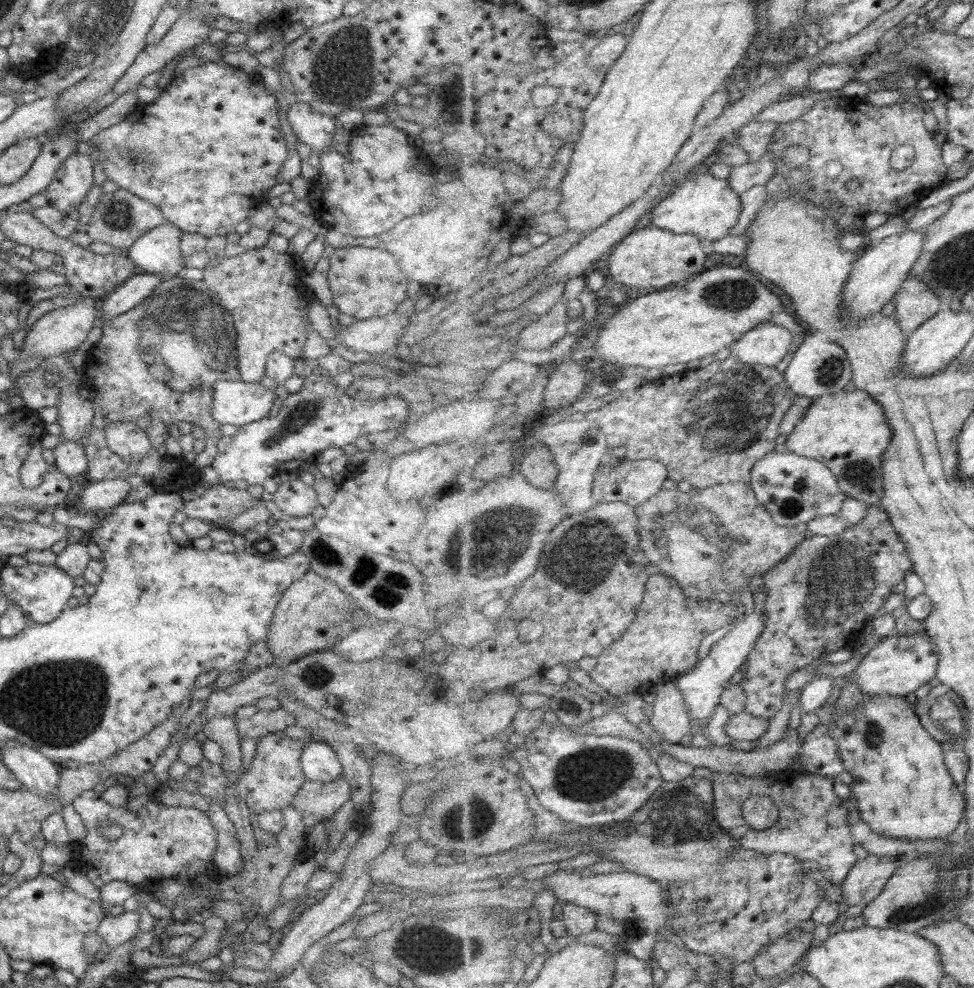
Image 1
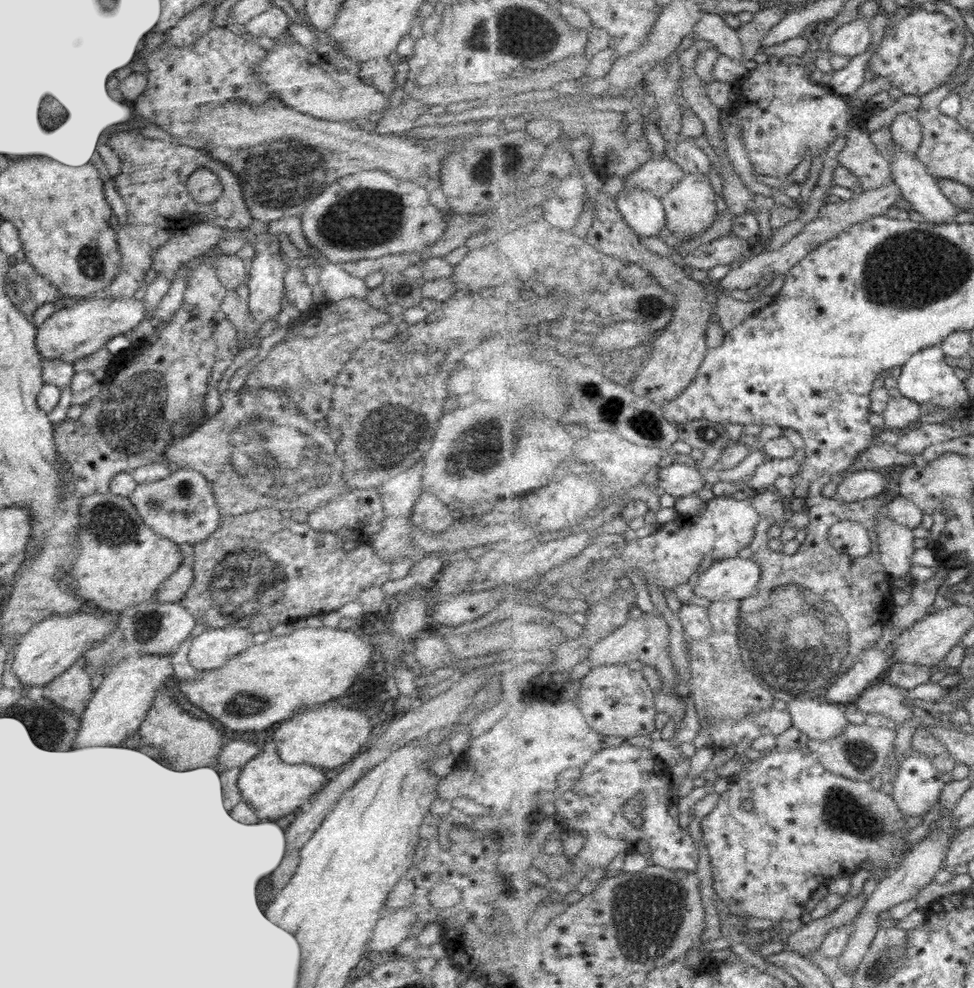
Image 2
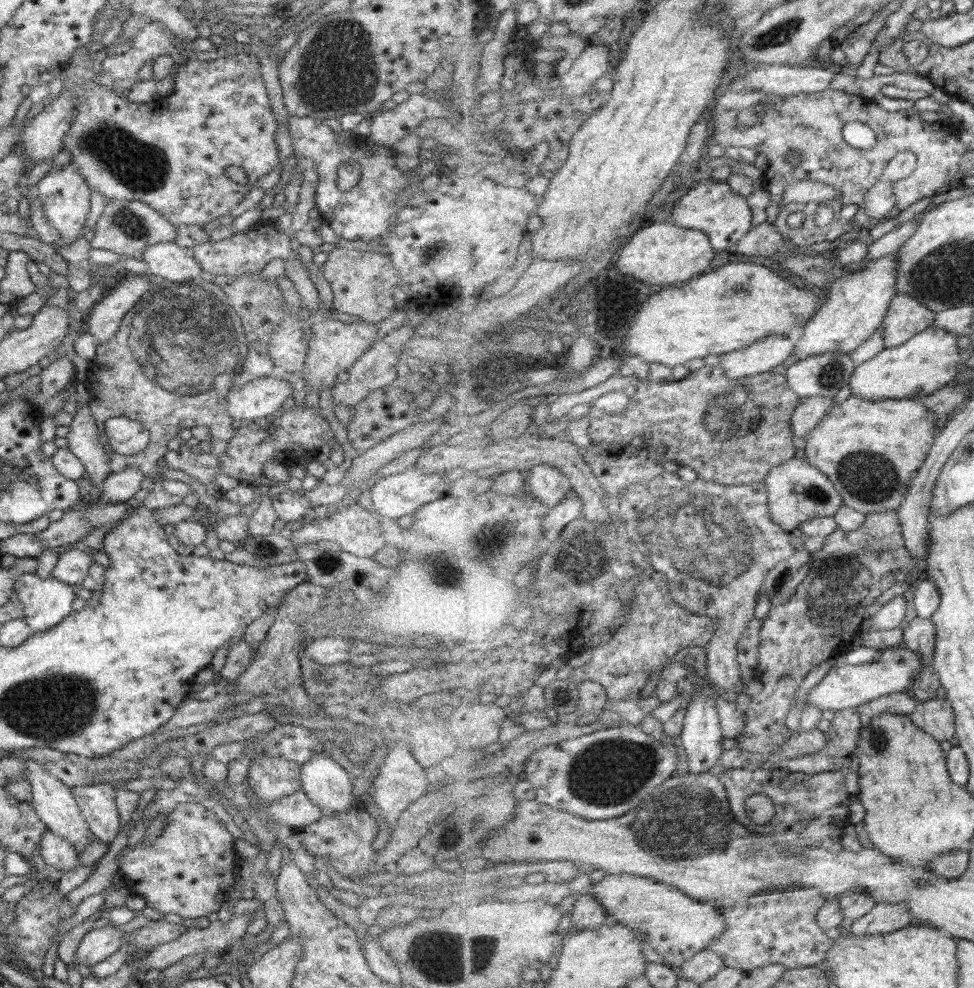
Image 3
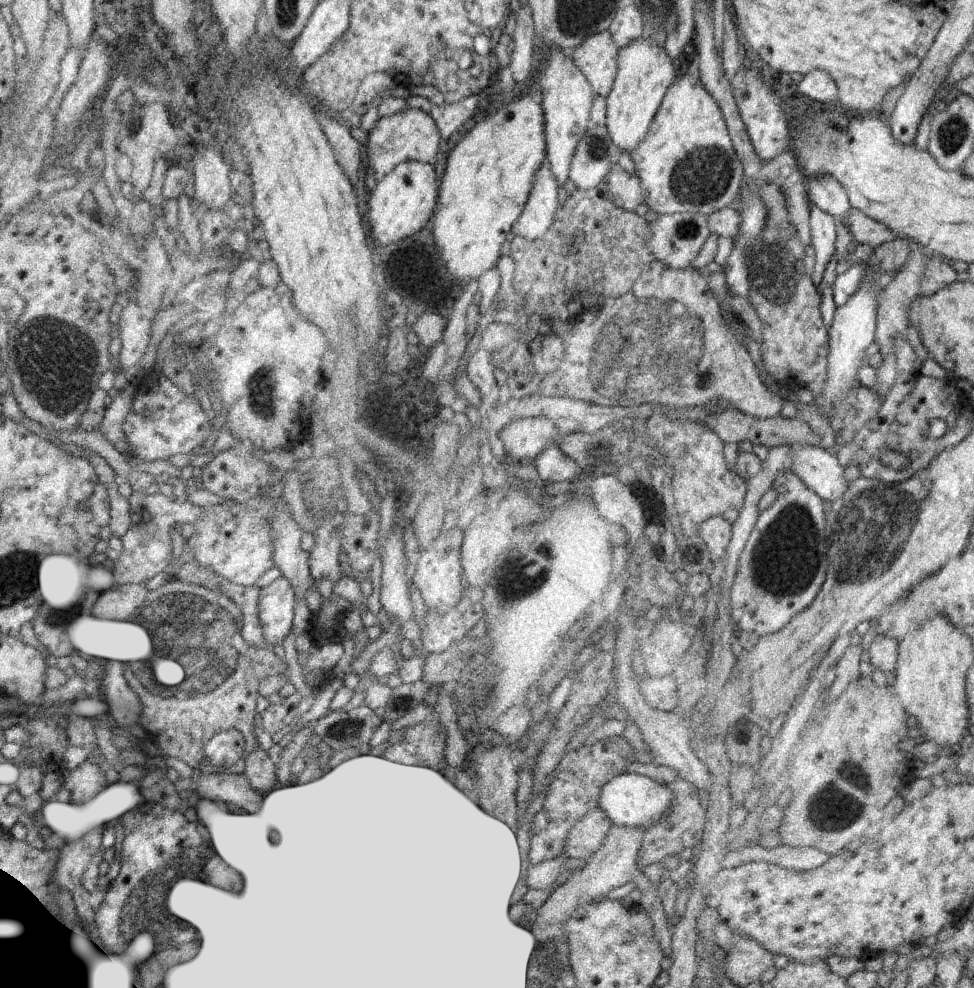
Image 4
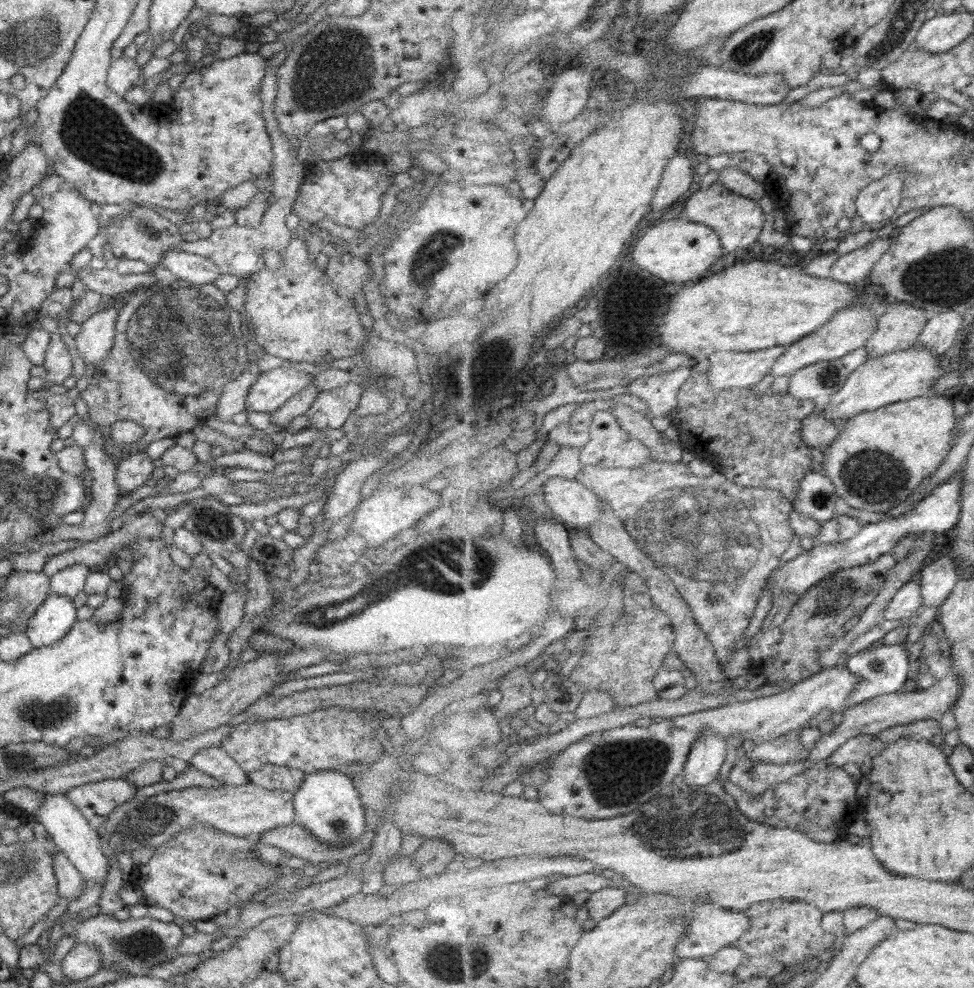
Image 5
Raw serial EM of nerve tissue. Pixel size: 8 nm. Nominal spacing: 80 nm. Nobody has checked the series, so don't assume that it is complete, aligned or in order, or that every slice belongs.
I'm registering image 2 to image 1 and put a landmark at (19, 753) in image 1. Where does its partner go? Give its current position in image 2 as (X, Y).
(946, 220)

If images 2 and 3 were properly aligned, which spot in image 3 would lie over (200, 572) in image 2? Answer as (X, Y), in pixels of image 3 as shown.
(776, 425)

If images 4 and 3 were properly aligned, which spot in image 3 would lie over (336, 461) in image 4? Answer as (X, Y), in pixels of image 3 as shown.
(423, 353)

